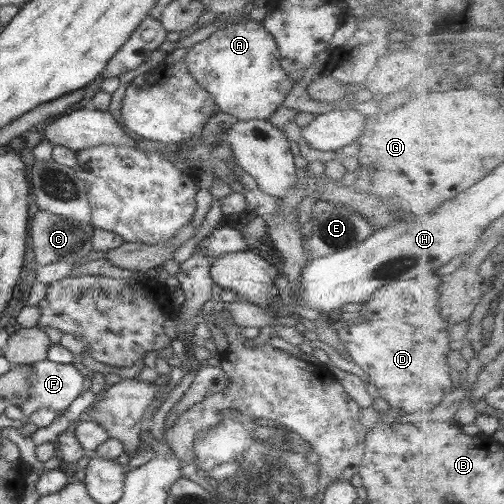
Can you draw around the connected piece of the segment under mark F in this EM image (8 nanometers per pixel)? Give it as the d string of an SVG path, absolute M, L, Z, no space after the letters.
M46 359L33 363L32 368L29 399L20 406L25 415L38 407L48 407L59 414L83 393L86 379L73 363L58 364Z

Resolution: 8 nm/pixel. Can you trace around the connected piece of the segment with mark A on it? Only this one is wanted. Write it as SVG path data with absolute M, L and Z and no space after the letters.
M240 22L190 47L184 62L194 80L215 98L218 110L238 121L251 121L268 120L294 86L280 65L282 58L275 38L261 22Z

